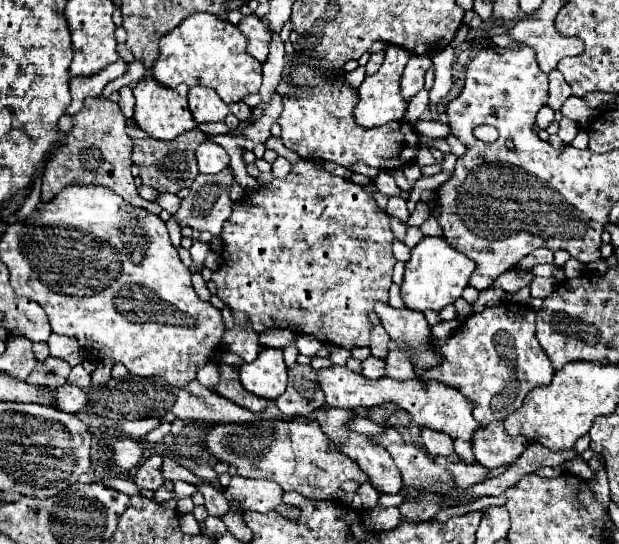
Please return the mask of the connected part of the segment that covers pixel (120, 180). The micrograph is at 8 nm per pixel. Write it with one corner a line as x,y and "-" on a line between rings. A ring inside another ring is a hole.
85,98
81,112
73,116
73,128
63,136
59,150
53,150
47,158
45,174
43,174
43,192
41,202
49,202
61,188
69,184
95,184
105,186
119,194
131,206
149,210
151,214
161,214
161,206
149,200
143,200
137,194
135,180
131,176
131,148
133,142
125,132
127,120
121,114
117,102
107,98

